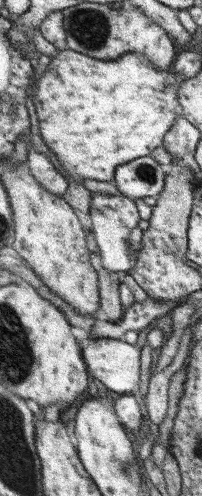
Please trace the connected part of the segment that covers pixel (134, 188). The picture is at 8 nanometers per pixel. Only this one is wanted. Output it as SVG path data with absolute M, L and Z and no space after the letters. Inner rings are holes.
M150 155L122 165L117 171L115 184L124 195L138 200L162 195L166 180L164 166Z

